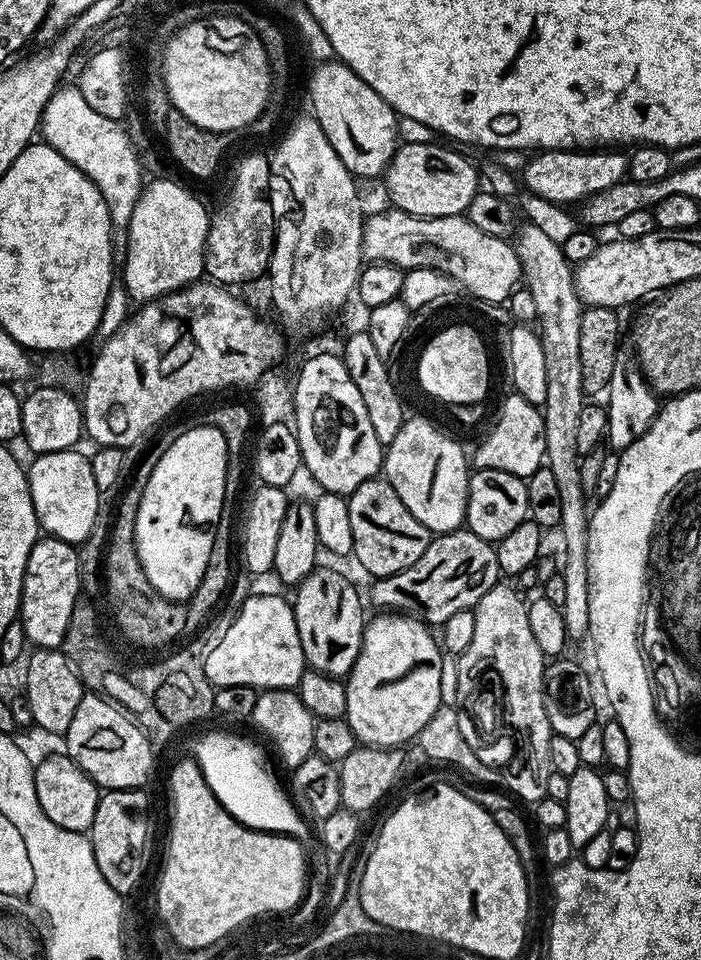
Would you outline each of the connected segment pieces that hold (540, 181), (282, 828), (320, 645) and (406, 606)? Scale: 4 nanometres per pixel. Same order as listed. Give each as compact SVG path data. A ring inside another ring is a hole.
M540 150L536 156L527 161L522 169L522 177L528 186L527 191L538 198L546 198L550 202L561 206L572 206L577 202L583 202L589 196L598 194L610 186L614 186L625 179L628 171L628 156L620 153L620 150Z
M208 732L197 742L194 759L218 802L238 823L245 828L255 828L257 832L307 841L309 821L297 812L285 785L283 788L276 781L275 774L264 761L263 750L254 741L232 732Z
M317 566L295 589L294 611L296 614L296 625L298 626L298 638L302 642L302 650L307 667L313 672L321 672L327 676L337 678L347 677L348 672L354 666L354 662L360 653L360 647L364 641L364 626L366 615L364 608L360 605L360 596L356 588L340 572L332 568Z
M467 530L445 532L430 542L426 554L406 570L373 579L372 600L377 609L407 614L429 626L443 626L446 618L475 609L476 603L494 585L501 583L498 554L489 541Z

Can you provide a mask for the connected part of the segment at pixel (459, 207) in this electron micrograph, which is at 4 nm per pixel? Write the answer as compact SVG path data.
M440 142L431 144L401 143L392 156L388 171L382 177L382 183L388 187L388 196L392 199L393 209L405 212L411 216L459 216L467 213L470 202L481 187L476 177L476 168L460 152L452 148L443 148Z

